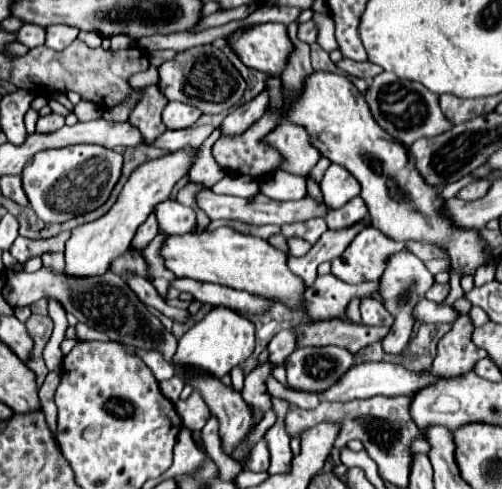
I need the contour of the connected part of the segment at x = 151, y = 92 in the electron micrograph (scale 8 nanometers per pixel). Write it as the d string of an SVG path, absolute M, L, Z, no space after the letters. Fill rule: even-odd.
M151 84L143 90L141 102L131 112L129 122L141 130L145 144L153 144L167 130L161 120L161 112L165 104L167 104L167 98L161 96L161 90L155 84Z

